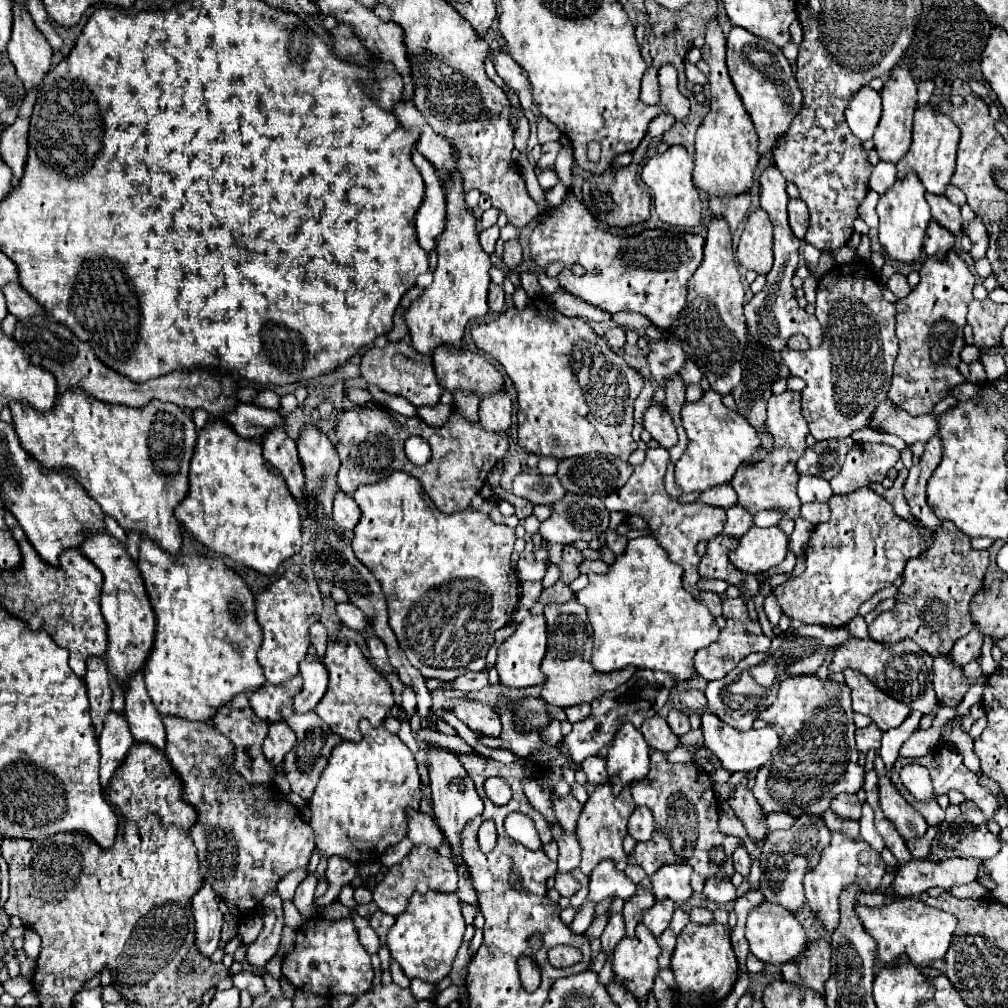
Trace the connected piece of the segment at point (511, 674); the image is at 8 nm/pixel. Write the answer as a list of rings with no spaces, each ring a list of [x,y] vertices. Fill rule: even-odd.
[[[529,616],[525,618],[513,636],[509,636],[501,646],[499,646],[499,656],[497,656],[497,674],[499,682],[509,688],[527,688],[527,686],[541,686],[543,684],[543,674],[539,672],[539,664],[543,660],[543,652],[547,648],[547,630],[545,630],[545,616]]]

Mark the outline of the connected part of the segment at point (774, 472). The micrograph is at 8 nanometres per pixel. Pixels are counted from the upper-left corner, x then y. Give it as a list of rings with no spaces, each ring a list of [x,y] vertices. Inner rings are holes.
[[[783,392],[779,396],[771,396],[767,400],[767,424],[765,424],[765,428],[771,432],[771,436],[775,440],[775,448],[771,452],[759,448],[759,452],[755,454],[759,464],[755,464],[755,466],[743,464],[739,468],[739,472],[733,476],[731,486],[737,492],[739,504],[749,514],[757,514],[761,510],[777,510],[783,514],[783,518],[797,520],[801,500],[797,496],[799,476],[795,472],[795,464],[803,456],[803,452],[807,450],[805,438],[809,434],[807,422],[803,420],[803,414],[801,414],[801,394],[799,392]]]

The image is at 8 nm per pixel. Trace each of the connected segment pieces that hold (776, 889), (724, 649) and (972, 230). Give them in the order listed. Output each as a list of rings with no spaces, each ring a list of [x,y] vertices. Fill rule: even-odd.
[[[799,816],[793,828],[789,830],[775,830],[769,834],[767,842],[763,844],[763,854],[761,854],[761,884],[759,890],[765,896],[765,902],[779,904],[791,914],[797,914],[803,904],[805,904],[805,892],[803,892],[803,876],[805,872],[813,870],[819,860],[821,852],[827,846],[831,838],[829,828],[819,816]]]
[[[741,598],[725,600],[723,602],[723,616],[727,620],[727,626],[719,632],[717,642],[711,644],[709,648],[705,648],[703,656],[695,658],[695,670],[707,682],[727,676],[747,654],[751,654],[751,652],[769,652],[769,648],[771,648],[771,640],[761,632],[759,622],[751,622],[749,620],[747,604],[743,604]]]
[[[973,218],[967,226],[965,226],[965,232],[969,234],[971,238],[971,258],[973,260],[979,260],[979,258],[985,258],[985,252],[987,252],[987,232],[985,232],[985,226],[981,222],[981,218]]]

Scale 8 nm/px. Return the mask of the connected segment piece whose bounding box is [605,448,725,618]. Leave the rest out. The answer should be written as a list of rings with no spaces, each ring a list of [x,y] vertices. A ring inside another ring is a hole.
[[[655,448],[647,450],[647,458],[643,464],[635,466],[629,482],[615,494],[605,498],[605,508],[609,512],[623,512],[623,514],[637,514],[641,516],[649,530],[651,536],[659,542],[659,546],[667,552],[669,560],[679,564],[683,568],[683,586],[687,592],[691,592],[693,596],[697,596],[697,600],[701,600],[709,612],[717,618],[722,615],[721,598],[717,596],[703,596],[697,594],[697,580],[699,580],[699,556],[697,556],[697,544],[699,540],[709,542],[711,538],[719,536],[723,532],[723,524],[725,524],[725,510],[723,508],[715,508],[715,506],[707,506],[701,502],[693,502],[693,504],[679,504],[677,500],[669,498],[665,488],[663,488],[663,475],[665,469],[670,462],[669,452],[663,448]]]

